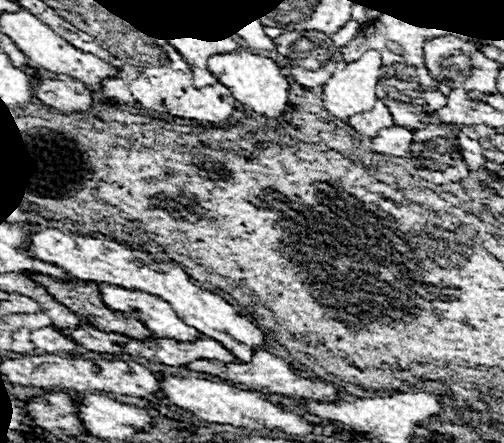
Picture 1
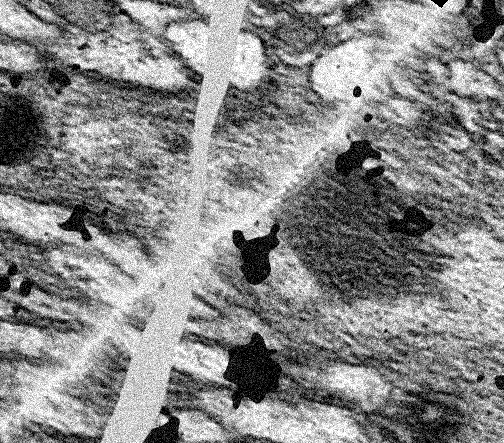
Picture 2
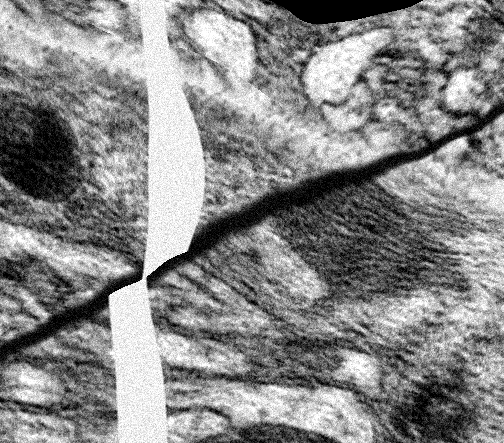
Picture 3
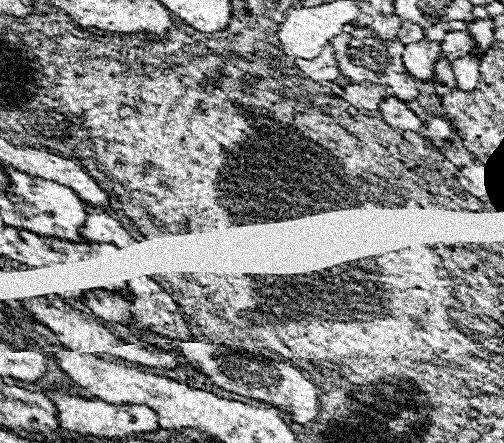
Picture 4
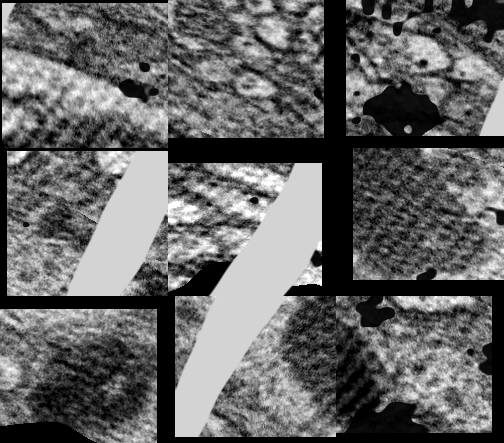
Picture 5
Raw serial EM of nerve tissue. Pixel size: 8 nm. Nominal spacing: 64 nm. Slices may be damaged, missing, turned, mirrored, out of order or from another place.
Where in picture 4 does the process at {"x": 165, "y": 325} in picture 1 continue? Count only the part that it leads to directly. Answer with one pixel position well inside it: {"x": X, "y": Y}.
{"x": 47, "y": 208}

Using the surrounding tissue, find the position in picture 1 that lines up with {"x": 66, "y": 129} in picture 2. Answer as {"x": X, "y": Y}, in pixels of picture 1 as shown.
{"x": 112, "y": 162}

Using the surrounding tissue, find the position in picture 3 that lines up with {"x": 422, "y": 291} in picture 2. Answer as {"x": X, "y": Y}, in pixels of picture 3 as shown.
{"x": 439, "y": 282}

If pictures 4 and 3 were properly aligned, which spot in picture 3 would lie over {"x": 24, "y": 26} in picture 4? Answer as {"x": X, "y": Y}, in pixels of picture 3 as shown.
{"x": 40, "y": 81}

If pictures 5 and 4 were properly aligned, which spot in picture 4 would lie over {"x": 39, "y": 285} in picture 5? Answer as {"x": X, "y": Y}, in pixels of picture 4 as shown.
{"x": 176, "y": 140}

